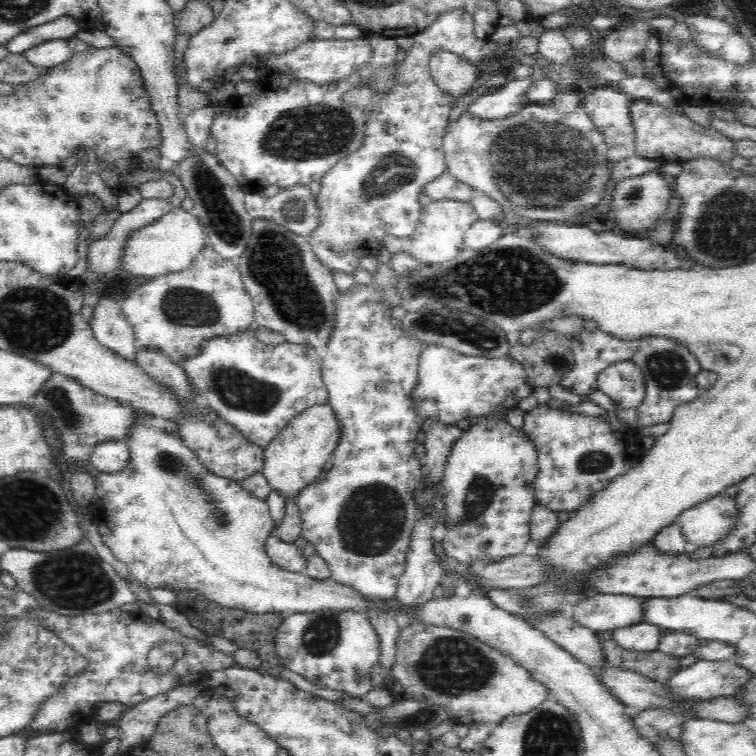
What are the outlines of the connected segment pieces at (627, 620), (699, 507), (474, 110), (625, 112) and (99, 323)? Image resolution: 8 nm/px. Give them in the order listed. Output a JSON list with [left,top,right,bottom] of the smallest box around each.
[[574,593,644,639],[677,492,737,549],[468,77,530,120],[581,84,636,163],[90,300,139,364]]

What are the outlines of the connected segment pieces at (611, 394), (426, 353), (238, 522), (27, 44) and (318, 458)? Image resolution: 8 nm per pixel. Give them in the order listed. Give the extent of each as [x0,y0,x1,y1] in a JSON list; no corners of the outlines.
[[597,360,646,411],[411,346,533,426],[96,408,403,620],[6,15,80,54],[262,401,342,497]]

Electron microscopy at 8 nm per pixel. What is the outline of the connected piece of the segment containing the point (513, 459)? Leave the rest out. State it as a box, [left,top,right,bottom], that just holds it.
[441,419,538,568]

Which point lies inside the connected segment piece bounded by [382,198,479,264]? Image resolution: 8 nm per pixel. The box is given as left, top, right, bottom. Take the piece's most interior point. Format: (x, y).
(438, 237)

